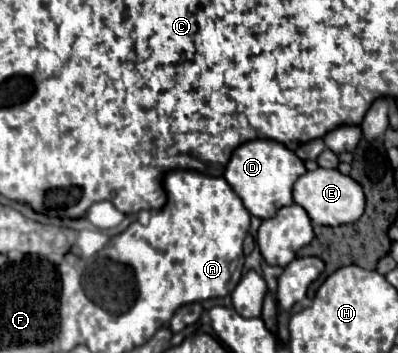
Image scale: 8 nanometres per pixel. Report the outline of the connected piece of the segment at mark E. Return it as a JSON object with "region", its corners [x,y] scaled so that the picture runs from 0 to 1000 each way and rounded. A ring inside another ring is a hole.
{"region":[[[796,473],[791,484],[771,484],[756,496],[736,524],[736,564],[756,581],[786,632],[802,637],[862,637],[897,626],[917,598],[917,547],[912,530],[877,496],[852,490],[852,479],[812,479]]]}

